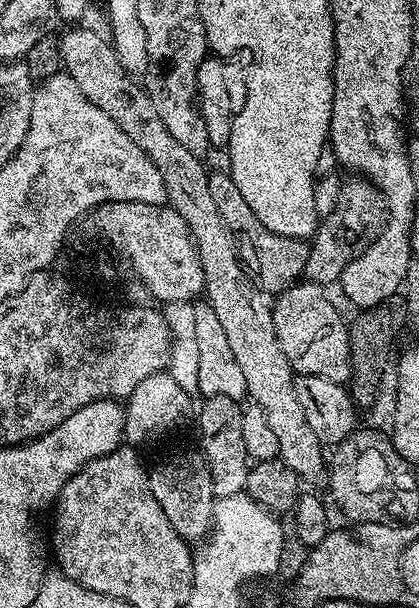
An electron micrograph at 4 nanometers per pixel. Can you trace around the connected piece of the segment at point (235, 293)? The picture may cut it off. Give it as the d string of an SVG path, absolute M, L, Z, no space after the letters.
M74 25L71 31L60 35L58 52L62 54L62 67L70 74L72 81L80 85L80 93L92 101L160 169L160 177L164 177L166 197L169 206L184 217L184 225L188 225L190 235L200 257L200 265L204 269L204 295L211 309L216 313L220 325L224 325L224 334L228 336L228 345L240 369L244 372L247 396L268 413L268 421L276 433L276 441L280 441L278 454L299 477L323 474L324 445L312 433L308 426L308 417L304 417L304 409L300 409L300 401L296 397L296 372L284 357L284 349L280 349L280 341L274 328L274 312L267 296L255 287L242 260L238 257L238 246L229 229L224 225L224 217L220 217L220 209L216 209L216 201L212 201L212 193L208 189L210 175L202 168L203 160L197 155L188 153L172 133L168 133L168 125L160 121L155 107L148 97L145 86L141 82L133 83L131 76L120 65L111 40L105 34L93 31L86 25Z

